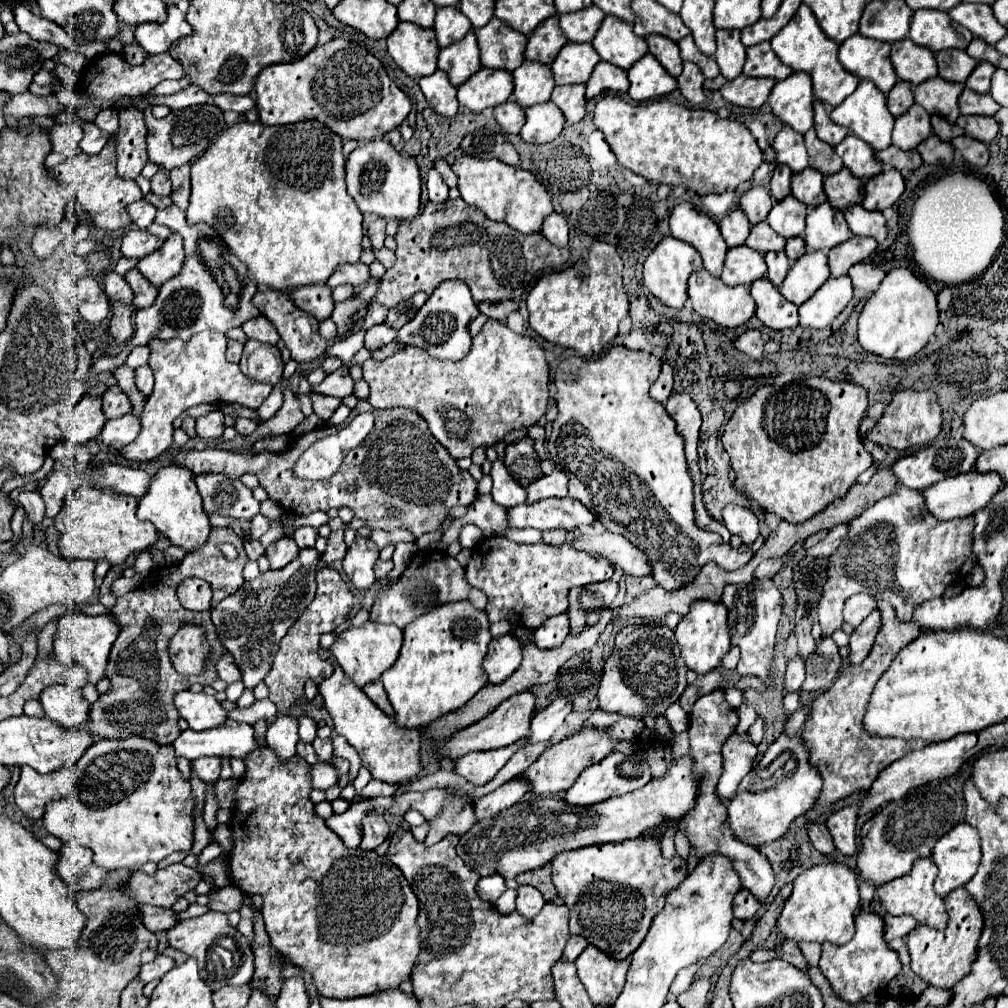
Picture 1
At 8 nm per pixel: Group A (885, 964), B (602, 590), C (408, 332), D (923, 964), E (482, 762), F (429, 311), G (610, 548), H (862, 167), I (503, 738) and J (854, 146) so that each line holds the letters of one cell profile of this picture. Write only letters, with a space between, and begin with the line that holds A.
A
B
C F
D
E
G
H J
I

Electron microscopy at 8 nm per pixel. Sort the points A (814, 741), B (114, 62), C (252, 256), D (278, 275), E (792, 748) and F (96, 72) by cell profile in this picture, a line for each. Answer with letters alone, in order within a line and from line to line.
A
B F
C D
E

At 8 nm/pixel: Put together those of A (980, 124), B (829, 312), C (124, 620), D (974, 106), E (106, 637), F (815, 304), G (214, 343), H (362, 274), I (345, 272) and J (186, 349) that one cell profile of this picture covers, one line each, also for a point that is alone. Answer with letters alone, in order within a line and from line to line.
A
B F
C
D
E
G J
H I

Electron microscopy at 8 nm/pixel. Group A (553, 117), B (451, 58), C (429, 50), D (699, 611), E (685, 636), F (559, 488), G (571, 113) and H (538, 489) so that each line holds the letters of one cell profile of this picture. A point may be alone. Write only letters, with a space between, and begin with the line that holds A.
A
B
C
D E
F H
G

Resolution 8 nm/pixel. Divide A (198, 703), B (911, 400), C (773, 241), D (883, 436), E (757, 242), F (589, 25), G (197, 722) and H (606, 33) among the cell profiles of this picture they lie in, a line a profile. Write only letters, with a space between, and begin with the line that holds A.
A G
B D
C E
F
H

